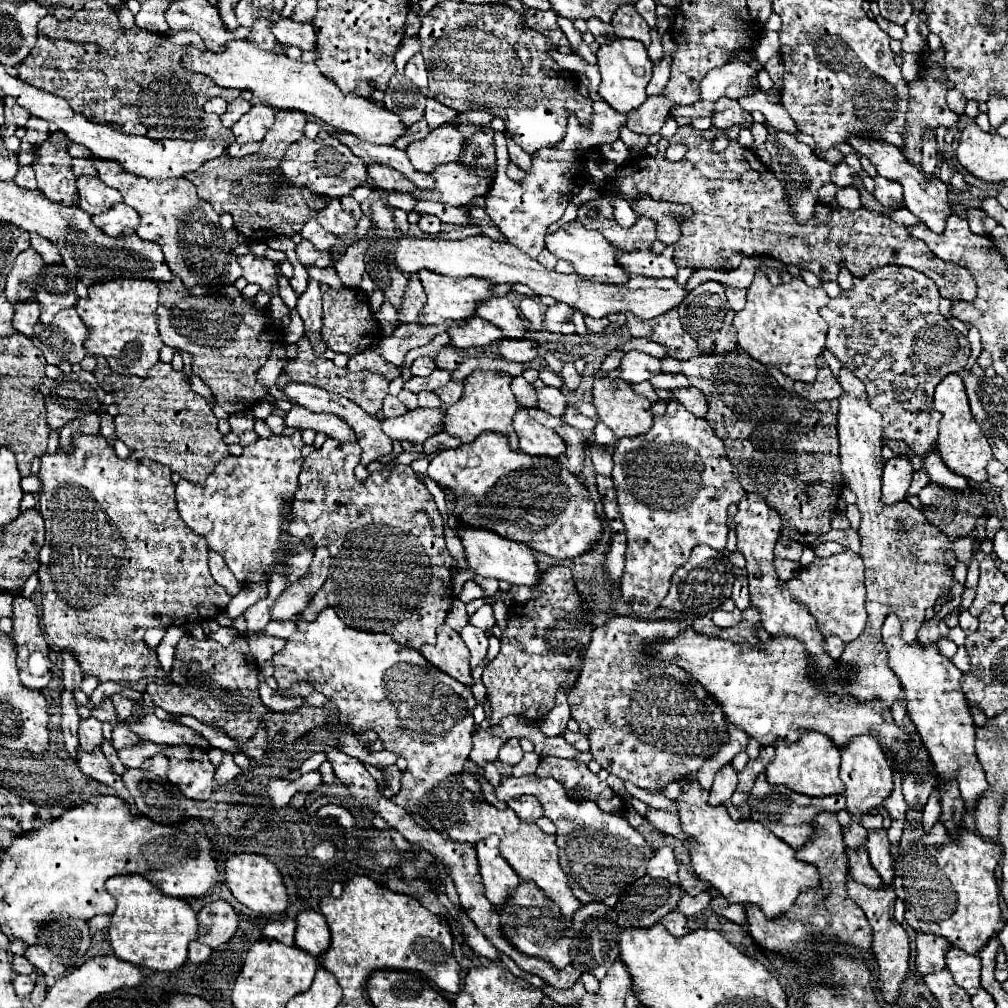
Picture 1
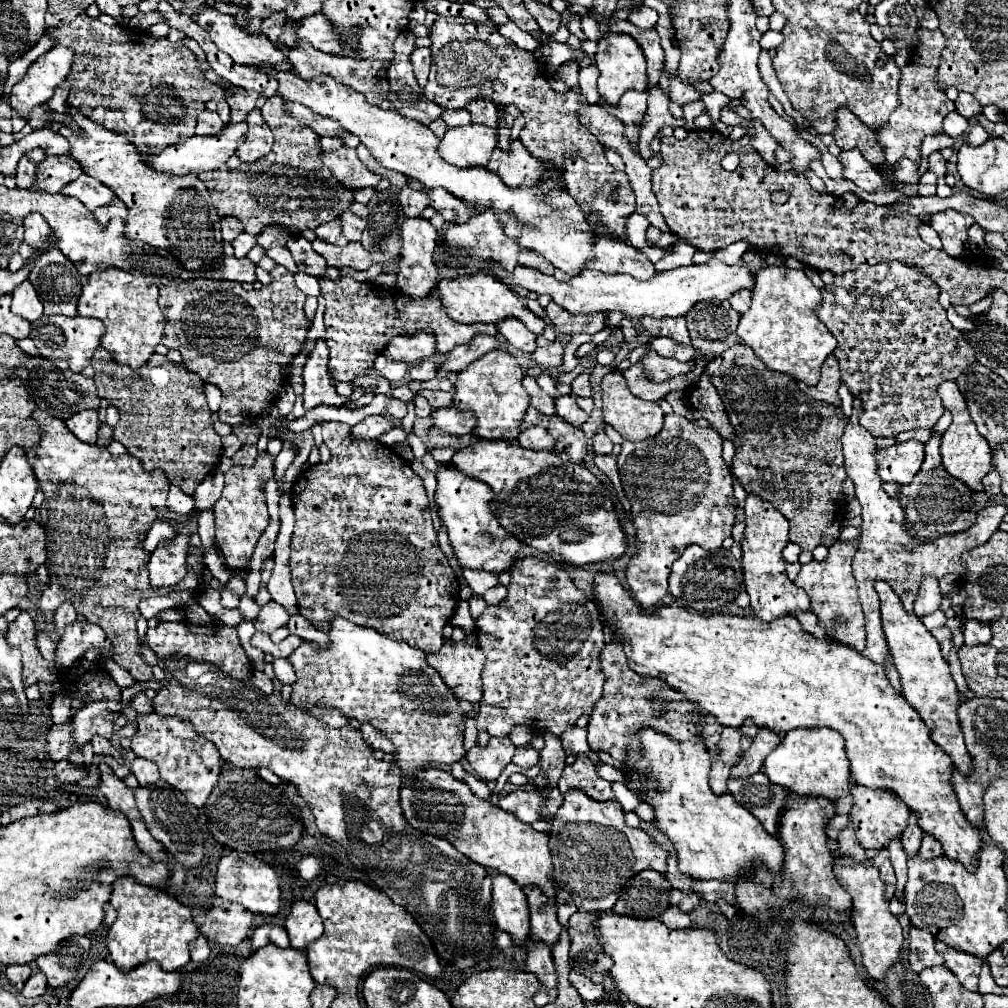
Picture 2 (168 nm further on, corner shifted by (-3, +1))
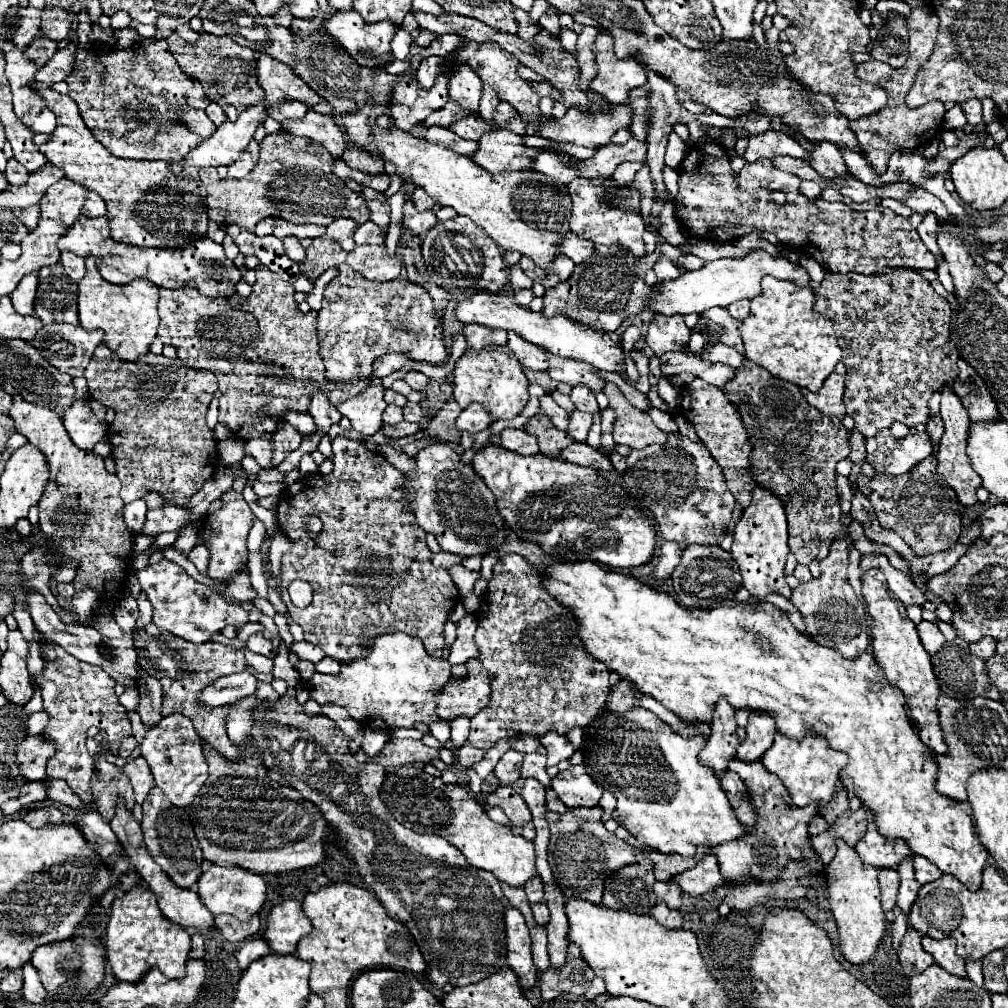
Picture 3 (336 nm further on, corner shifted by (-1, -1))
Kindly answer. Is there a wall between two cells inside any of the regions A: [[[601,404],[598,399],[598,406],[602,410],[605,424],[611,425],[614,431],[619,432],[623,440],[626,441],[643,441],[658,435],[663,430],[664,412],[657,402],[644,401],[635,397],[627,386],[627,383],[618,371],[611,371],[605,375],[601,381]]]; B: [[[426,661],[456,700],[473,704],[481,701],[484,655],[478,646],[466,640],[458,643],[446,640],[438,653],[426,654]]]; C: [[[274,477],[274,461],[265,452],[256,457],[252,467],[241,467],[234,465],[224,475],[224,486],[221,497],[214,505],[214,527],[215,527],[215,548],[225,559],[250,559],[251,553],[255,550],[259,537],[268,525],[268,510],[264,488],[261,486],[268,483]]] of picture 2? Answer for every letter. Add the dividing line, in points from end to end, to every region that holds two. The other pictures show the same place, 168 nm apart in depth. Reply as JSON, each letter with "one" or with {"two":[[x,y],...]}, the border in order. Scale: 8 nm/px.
{"A":"one","B":"one","C":"one"}

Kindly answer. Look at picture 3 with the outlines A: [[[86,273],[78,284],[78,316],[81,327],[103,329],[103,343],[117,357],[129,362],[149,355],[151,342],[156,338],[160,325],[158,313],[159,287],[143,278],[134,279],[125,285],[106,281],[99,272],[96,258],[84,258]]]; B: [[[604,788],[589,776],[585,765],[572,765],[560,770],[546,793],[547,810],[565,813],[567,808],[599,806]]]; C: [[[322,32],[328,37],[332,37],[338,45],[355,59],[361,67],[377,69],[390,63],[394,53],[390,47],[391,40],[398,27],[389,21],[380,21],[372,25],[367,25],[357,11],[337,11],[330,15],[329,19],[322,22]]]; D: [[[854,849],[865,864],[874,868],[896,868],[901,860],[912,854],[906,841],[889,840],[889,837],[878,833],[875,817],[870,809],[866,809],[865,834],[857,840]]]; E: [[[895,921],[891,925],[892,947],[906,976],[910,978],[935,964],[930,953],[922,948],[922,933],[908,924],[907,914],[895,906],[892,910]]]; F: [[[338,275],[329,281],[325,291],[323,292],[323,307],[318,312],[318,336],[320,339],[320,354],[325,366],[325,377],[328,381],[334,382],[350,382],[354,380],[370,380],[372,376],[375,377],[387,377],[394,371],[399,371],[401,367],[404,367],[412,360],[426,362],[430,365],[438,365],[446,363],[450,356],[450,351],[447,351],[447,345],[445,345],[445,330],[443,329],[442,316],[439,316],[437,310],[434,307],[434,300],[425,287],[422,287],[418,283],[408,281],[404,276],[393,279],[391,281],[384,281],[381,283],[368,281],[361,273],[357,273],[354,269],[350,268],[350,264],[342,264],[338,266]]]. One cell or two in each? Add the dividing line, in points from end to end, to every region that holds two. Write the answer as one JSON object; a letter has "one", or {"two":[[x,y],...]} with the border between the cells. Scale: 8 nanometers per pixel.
{"A":"one","B":{"two":[[549,788],[558,798],[568,807]]},"C":"one","D":"one","E":{"two":[[909,926],[901,937],[895,952]]},"F":{"two":[[412,359],[405,352],[385,352],[372,361],[372,375]]}}

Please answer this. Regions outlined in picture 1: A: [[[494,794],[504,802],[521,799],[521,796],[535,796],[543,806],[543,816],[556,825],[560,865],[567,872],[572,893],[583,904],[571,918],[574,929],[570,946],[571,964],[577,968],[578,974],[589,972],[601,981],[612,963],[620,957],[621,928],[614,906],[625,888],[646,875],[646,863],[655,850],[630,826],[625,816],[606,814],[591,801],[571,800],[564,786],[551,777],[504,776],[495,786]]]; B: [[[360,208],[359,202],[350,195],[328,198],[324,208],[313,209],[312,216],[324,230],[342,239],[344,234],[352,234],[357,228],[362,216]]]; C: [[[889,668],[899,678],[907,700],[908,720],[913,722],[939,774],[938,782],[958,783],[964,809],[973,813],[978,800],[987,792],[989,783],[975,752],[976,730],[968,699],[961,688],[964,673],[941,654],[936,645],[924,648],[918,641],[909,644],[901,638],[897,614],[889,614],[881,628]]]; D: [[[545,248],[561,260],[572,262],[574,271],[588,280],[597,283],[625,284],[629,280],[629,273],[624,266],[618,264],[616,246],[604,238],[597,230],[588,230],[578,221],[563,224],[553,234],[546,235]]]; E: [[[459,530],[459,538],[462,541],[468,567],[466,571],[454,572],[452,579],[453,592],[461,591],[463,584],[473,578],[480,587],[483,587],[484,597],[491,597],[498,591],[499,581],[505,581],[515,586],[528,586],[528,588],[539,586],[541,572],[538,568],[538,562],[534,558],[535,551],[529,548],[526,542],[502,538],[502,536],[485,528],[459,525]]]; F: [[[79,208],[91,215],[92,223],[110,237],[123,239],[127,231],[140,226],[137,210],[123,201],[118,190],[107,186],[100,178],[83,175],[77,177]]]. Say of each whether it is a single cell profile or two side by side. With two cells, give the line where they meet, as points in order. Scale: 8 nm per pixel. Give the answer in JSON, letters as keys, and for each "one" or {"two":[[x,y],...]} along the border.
{"A":{"two":[[583,904],[590,901],[600,901],[613,907]]},"B":"one","C":"one","D":"one","E":{"two":[[473,577],[475,575],[487,576],[498,581]]},"F":{"two":[[123,201],[116,202],[106,211],[91,216]]}}

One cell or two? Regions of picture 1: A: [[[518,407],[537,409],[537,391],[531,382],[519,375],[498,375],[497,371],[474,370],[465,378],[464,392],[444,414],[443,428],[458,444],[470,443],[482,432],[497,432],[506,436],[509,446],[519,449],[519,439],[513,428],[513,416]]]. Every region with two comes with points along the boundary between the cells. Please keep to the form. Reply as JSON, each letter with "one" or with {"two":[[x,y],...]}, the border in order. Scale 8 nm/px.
{"A":{"two":[[511,377],[510,389],[520,406]]}}

